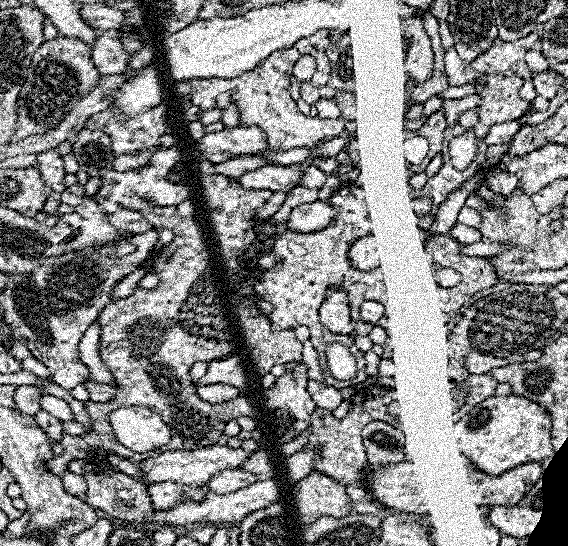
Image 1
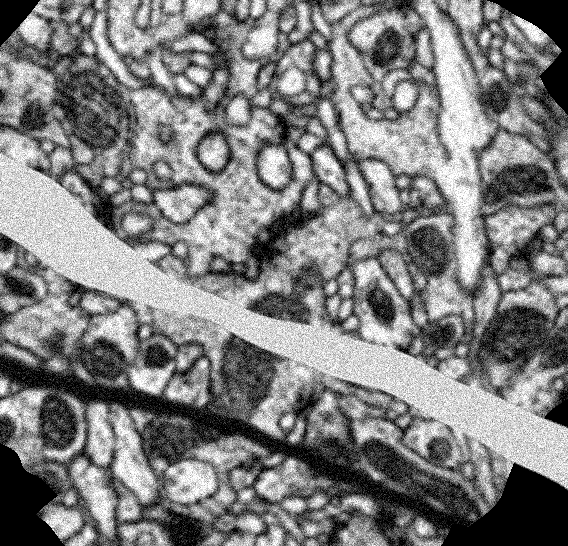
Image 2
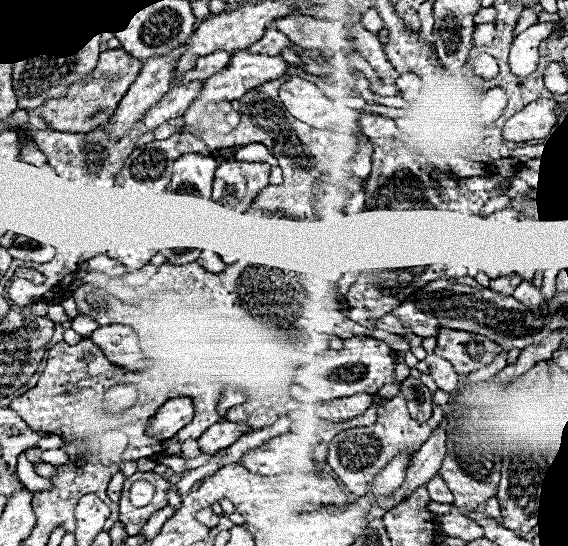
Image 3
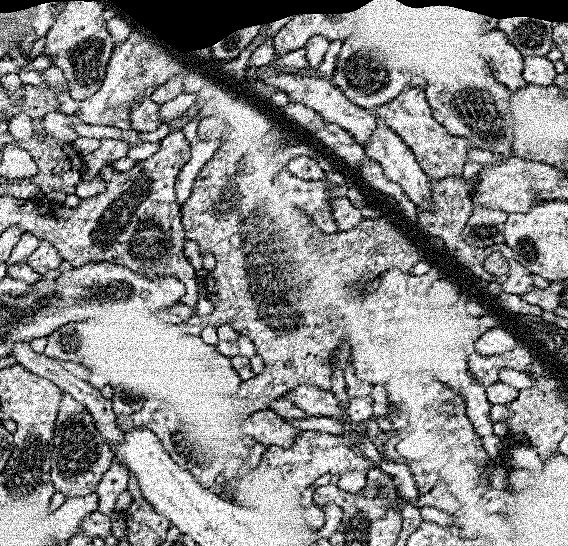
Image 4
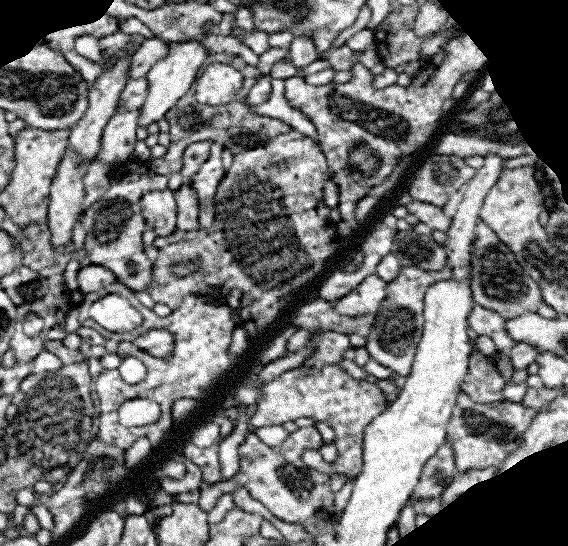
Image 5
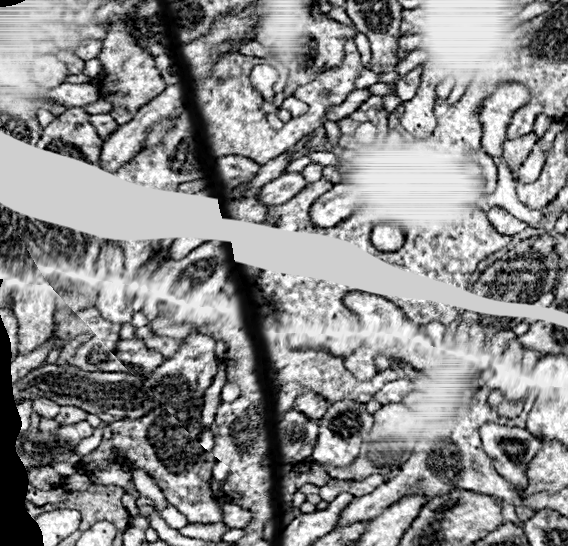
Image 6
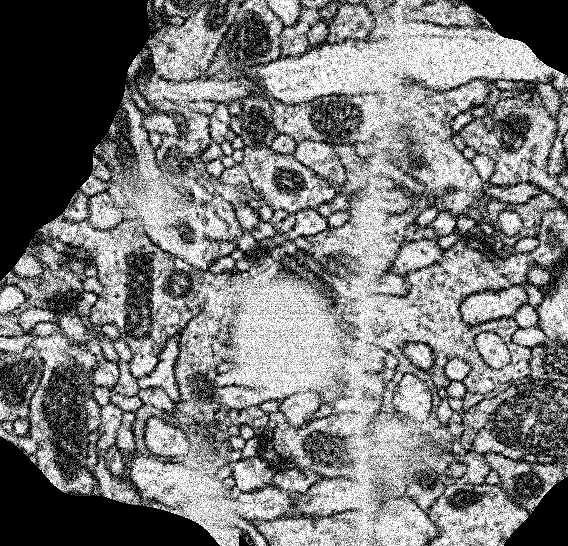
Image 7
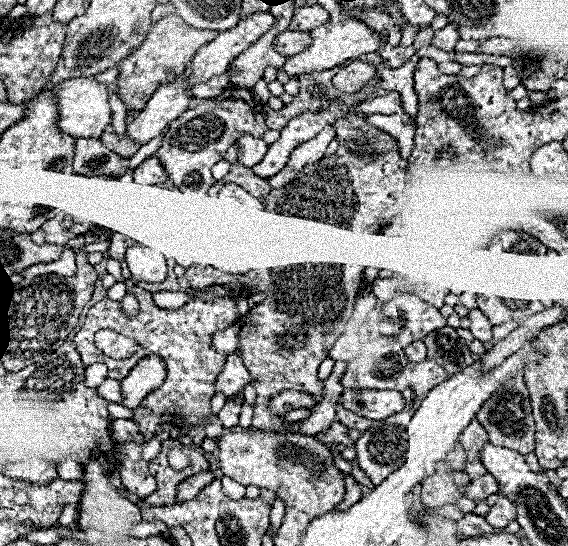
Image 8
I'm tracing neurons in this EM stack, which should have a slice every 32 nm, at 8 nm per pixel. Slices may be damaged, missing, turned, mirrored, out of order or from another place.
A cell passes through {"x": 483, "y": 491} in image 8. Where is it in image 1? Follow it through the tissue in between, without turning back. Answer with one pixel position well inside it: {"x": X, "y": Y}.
{"x": 102, "y": 18}

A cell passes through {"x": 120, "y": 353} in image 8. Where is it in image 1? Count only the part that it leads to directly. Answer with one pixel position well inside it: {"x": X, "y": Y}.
{"x": 444, "y": 277}

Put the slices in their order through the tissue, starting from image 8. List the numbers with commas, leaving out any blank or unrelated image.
8, 7, 5, 4, 1, 2, 3, 6

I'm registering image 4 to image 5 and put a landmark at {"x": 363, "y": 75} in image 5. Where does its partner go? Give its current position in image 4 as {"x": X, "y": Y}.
{"x": 105, "y": 173}

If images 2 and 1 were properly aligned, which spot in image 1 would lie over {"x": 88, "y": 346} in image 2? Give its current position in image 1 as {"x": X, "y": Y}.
{"x": 295, "y": 429}

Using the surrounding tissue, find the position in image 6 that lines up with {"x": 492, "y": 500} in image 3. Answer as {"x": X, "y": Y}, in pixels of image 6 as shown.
{"x": 44, "y": 122}

